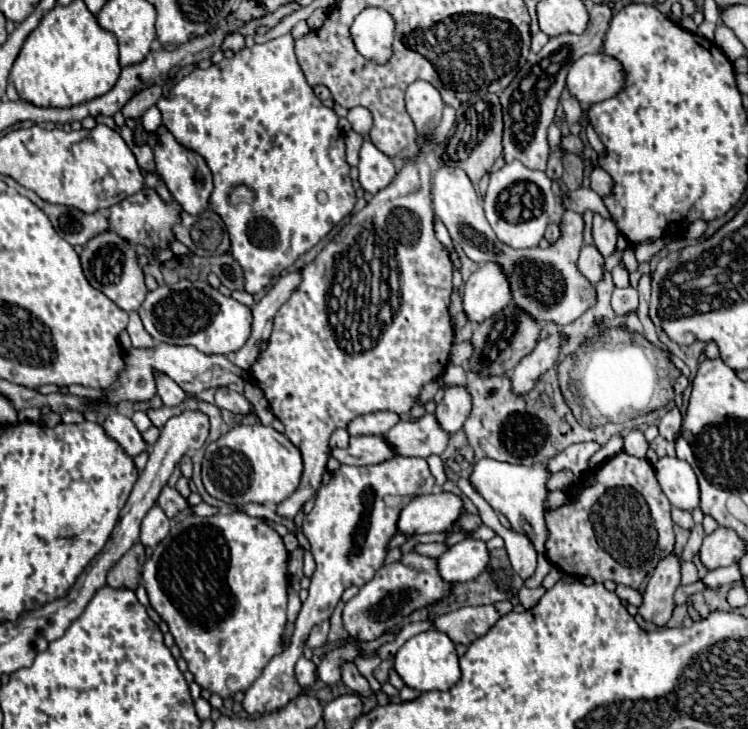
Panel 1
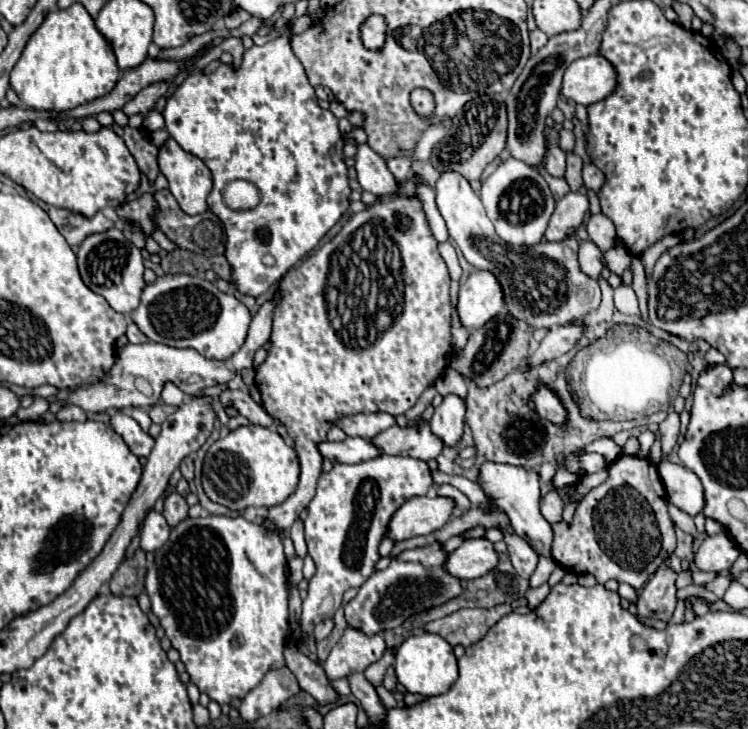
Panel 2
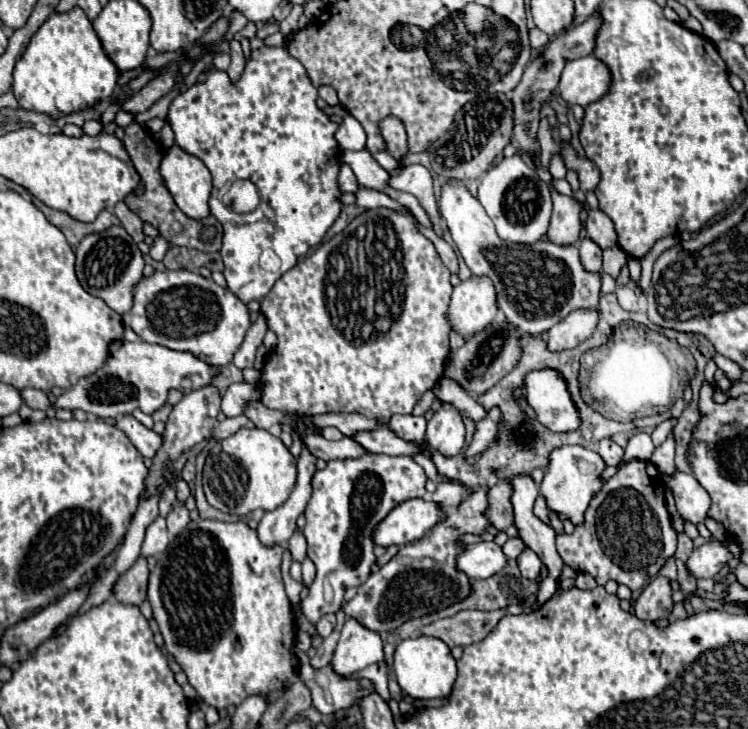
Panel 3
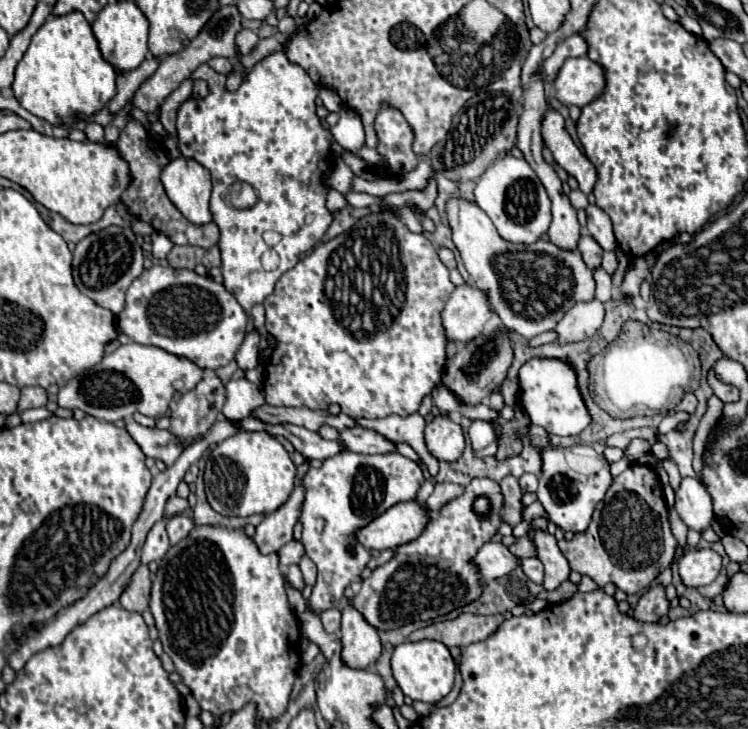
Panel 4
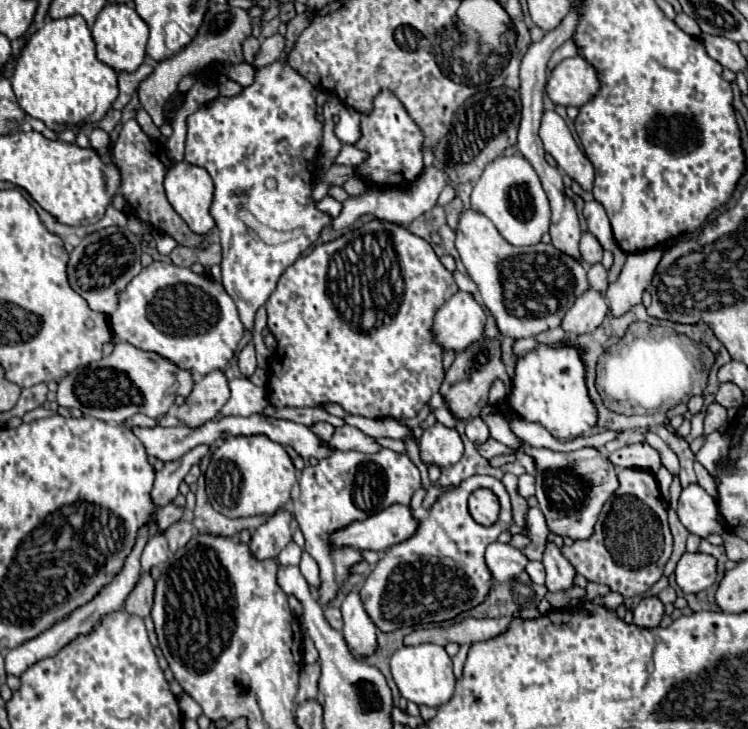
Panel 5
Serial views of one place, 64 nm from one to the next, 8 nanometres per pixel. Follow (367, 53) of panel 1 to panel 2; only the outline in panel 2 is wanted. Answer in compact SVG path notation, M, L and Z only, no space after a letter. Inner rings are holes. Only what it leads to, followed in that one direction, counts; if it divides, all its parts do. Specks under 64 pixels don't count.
M370 14L360 26L360 40L368 50L380 50L386 38L386 22L380 14Z

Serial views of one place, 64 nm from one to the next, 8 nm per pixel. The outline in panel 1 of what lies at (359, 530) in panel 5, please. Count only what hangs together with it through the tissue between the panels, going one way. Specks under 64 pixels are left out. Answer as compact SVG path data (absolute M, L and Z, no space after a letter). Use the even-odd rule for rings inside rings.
M452 492L428 494L414 498L400 514L398 530L404 534L428 534L446 532L454 526L464 510L462 496Z

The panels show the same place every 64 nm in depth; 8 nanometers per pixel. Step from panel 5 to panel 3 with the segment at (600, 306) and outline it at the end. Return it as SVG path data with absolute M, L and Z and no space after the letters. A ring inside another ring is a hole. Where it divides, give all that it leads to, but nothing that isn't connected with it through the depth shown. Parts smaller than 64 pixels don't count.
M576 310L562 322L558 322L552 330L546 334L546 346L552 352L562 352L576 348L580 342L584 342L588 336L592 336L598 322L596 310Z

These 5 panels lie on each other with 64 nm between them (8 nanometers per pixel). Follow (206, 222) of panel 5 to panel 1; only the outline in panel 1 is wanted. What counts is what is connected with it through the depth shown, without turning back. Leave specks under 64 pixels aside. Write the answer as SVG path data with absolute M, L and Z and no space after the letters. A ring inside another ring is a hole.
M158 126L158 130L154 134L158 138L158 142L154 146L156 172L166 182L174 200L178 200L188 214L192 214L192 216L202 214L208 208L208 198L210 198L212 188L214 188L212 186L212 172L210 172L208 164L204 162L204 158L200 154L196 154L194 150L188 150L180 142L176 142L176 138L168 132L166 126Z

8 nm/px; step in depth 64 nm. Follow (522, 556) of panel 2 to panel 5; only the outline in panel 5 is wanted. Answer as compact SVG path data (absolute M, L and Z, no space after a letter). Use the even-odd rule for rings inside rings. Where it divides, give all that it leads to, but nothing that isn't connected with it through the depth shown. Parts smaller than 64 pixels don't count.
M530 560L528 566L526 566L526 572L528 572L528 576L534 584L544 584L544 566L542 566L542 562L532 562Z

